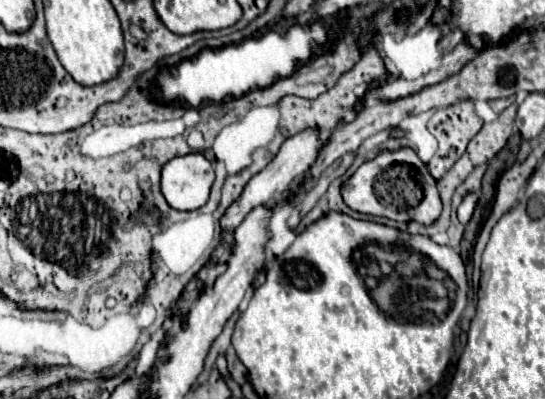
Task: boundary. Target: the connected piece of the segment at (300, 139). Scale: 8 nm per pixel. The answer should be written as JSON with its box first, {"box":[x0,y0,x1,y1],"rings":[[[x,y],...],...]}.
{"box":[220,129,326,241],"rings":[[[314,129],[302,131],[302,133],[294,135],[294,137],[288,137],[288,139],[282,143],[278,155],[276,155],[258,175],[254,175],[254,177],[246,183],[246,187],[242,189],[242,195],[224,211],[224,215],[222,215],[222,219],[220,219],[220,227],[222,227],[220,237],[222,237],[222,241],[232,241],[234,229],[242,223],[242,219],[244,219],[254,207],[262,205],[262,207],[266,207],[266,209],[274,209],[274,207],[284,199],[286,191],[288,191],[288,189],[310,169],[310,165],[316,161],[318,149],[322,147],[324,141],[326,141],[326,135],[320,133],[320,131],[314,131]]]}

